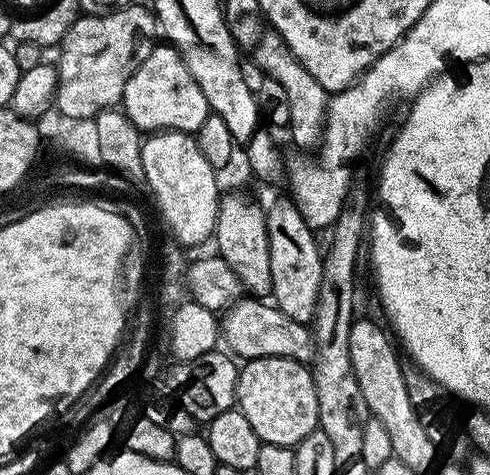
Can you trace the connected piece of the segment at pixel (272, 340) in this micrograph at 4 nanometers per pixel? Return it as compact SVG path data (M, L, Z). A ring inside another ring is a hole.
M241 299L227 310L222 317L222 337L226 345L228 341L227 348L240 359L289 357L305 363L315 362L316 359L313 330L308 325L290 319L290 315L276 308L275 304L260 299Z

